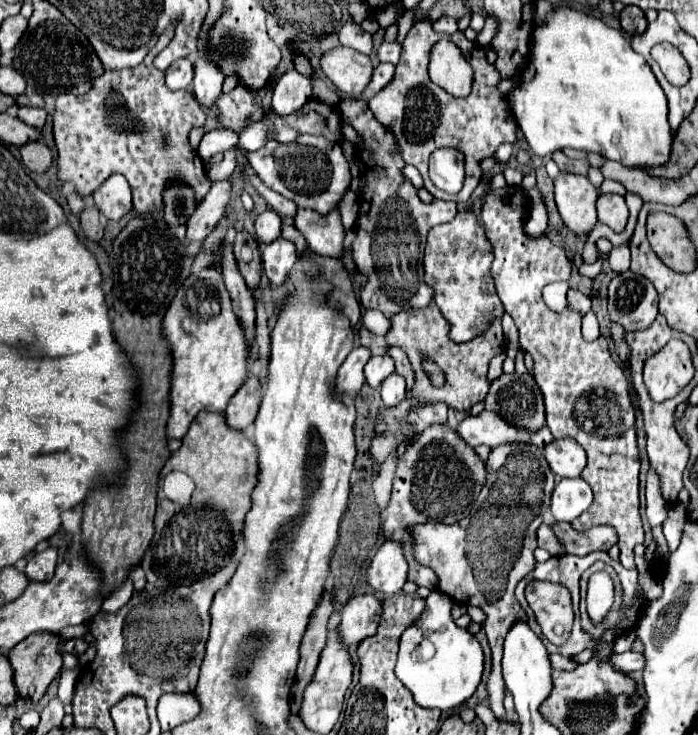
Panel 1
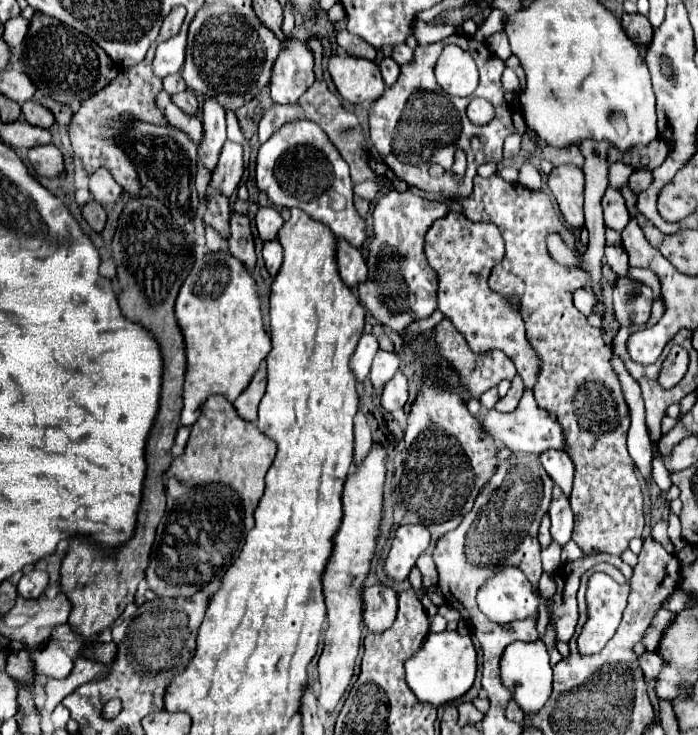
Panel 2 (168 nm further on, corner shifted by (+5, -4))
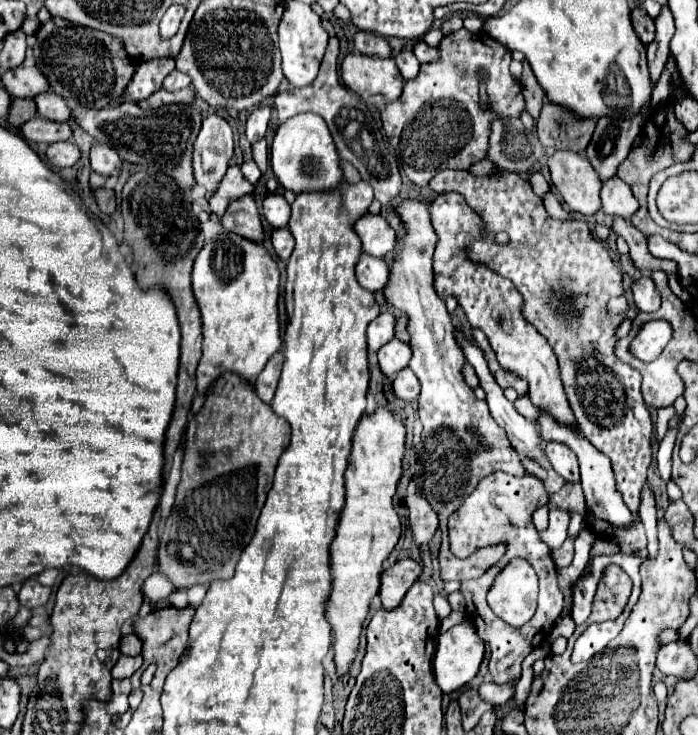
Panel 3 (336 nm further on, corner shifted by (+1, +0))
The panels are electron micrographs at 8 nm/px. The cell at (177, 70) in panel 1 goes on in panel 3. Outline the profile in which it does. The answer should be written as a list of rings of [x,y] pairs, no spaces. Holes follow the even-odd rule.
[[[173,71],[173,73],[165,79],[165,83],[163,83],[163,87],[165,87],[167,91],[179,91],[179,89],[183,89],[183,87],[187,87],[187,85],[191,85],[191,79],[189,79],[185,73],[181,73],[181,71]]]

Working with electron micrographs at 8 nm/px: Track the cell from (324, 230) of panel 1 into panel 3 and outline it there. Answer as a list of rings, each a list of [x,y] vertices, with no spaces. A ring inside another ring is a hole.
[[[361,253],[359,261],[355,265],[355,275],[363,289],[375,293],[375,291],[381,291],[381,287],[385,287],[387,279],[389,279],[389,267],[383,259]]]

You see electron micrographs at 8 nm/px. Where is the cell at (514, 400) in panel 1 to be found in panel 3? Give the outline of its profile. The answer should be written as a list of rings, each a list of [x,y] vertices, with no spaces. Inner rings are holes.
[[[517,399],[517,401],[515,401],[515,409],[517,409],[519,415],[523,415],[523,417],[529,419],[529,421],[533,421],[533,419],[537,417],[537,411],[539,411],[529,399]]]

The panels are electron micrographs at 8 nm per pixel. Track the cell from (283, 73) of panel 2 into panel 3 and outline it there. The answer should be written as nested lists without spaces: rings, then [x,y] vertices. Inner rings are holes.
[[[299,1],[285,3],[285,13],[279,23],[279,49],[281,49],[281,69],[289,85],[293,87],[307,87],[313,83],[319,71],[319,63],[323,59],[325,47],[327,47],[327,31],[321,27],[321,17],[311,11],[309,5]]]

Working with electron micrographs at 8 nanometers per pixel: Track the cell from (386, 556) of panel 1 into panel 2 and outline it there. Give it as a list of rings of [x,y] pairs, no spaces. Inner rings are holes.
[[[401,525],[395,533],[393,547],[385,559],[385,573],[391,581],[399,583],[407,579],[421,551],[429,547],[431,535],[423,525]]]

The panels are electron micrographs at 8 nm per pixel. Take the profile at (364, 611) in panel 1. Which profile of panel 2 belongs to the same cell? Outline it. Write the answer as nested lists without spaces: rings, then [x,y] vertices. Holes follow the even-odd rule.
[[[371,585],[363,591],[365,601],[365,625],[369,631],[379,633],[385,631],[397,613],[397,593],[387,585]]]

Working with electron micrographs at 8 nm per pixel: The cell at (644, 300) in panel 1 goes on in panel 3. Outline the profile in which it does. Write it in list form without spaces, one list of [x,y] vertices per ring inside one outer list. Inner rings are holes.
[[[641,277],[637,279],[633,285],[631,285],[631,291],[633,291],[633,301],[637,305],[639,311],[645,311],[645,313],[653,313],[659,309],[661,305],[661,295],[659,291],[655,289],[655,283],[651,277]]]

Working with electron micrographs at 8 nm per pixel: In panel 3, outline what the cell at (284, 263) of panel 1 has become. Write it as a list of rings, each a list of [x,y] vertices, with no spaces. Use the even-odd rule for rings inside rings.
[[[287,227],[273,231],[273,235],[271,235],[271,243],[273,243],[273,249],[275,249],[277,257],[279,257],[281,261],[287,261],[289,255],[291,255],[291,251],[293,251],[293,243],[295,243],[291,231],[289,231]]]

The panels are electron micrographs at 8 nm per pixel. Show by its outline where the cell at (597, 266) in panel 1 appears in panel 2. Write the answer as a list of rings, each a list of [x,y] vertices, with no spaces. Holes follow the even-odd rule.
[[[607,245],[607,247],[605,247],[605,257],[607,257],[609,267],[611,267],[619,277],[621,277],[621,275],[627,275],[629,261],[627,261],[627,255],[625,255],[625,249],[623,249],[623,247],[611,247],[611,245]]]

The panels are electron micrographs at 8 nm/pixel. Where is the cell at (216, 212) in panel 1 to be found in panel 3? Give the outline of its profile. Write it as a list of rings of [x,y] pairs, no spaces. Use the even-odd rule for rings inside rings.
[[[257,107],[249,119],[247,119],[247,127],[245,127],[245,137],[249,139],[249,143],[255,143],[259,139],[263,139],[267,125],[269,125],[269,115],[271,115],[271,107]]]

